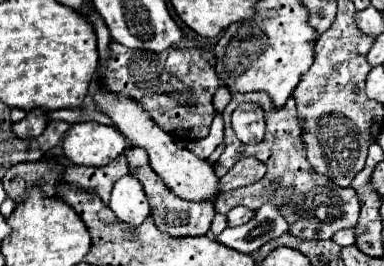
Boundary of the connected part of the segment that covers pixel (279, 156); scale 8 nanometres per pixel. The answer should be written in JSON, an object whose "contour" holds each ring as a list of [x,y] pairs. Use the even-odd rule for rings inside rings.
{"contour":[[[262,91],[234,93],[230,103],[226,105],[226,109],[222,111],[222,117],[224,117],[224,133],[226,133],[224,145],[226,147],[224,147],[224,153],[220,155],[220,159],[214,163],[216,175],[224,175],[226,169],[230,169],[242,157],[260,159],[268,171],[254,185],[220,193],[216,197],[216,203],[214,203],[216,213],[226,215],[230,209],[234,209],[238,205],[244,205],[252,211],[258,209],[272,195],[270,181],[278,181],[278,193],[280,193],[278,203],[282,205],[282,213],[286,215],[286,221],[290,223],[292,235],[296,235],[300,239],[332,239],[334,233],[338,233],[340,229],[354,229],[356,227],[358,213],[360,213],[360,199],[358,199],[356,191],[344,189],[344,187],[334,187],[334,183],[330,183],[330,179],[322,179],[322,175],[314,173],[314,169],[310,167],[310,163],[306,159],[306,145],[304,145],[302,127],[298,125],[298,111],[296,111],[294,97],[290,97],[286,101],[286,105],[278,109],[278,107],[274,107],[268,93],[262,93]],[[242,102],[258,103],[266,113],[266,135],[260,141],[260,145],[244,145],[234,135],[231,115]]]}

